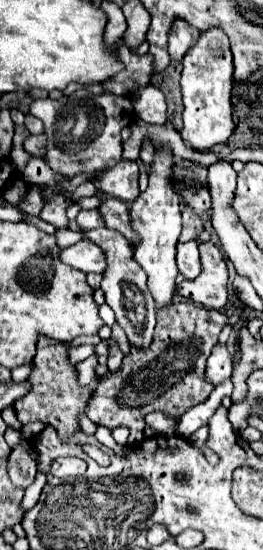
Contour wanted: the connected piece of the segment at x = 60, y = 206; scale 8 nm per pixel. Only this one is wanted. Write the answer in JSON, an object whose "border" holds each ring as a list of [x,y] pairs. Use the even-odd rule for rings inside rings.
{"border":[[[60,195],[60,199],[52,199],[52,203],[48,203],[48,207],[44,207],[44,211],[40,213],[40,219],[52,223],[54,227],[68,227],[66,207],[68,207],[68,199],[64,195]]]}

